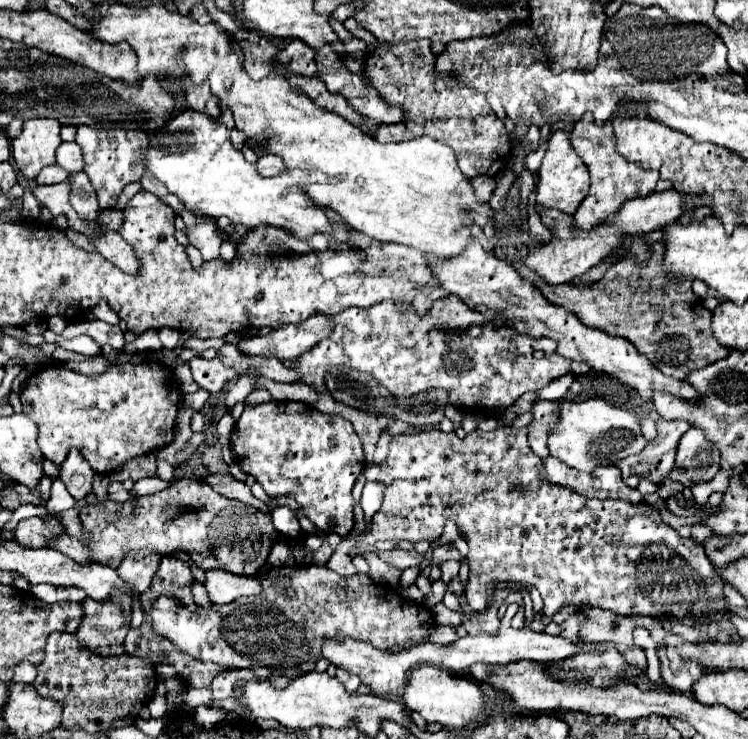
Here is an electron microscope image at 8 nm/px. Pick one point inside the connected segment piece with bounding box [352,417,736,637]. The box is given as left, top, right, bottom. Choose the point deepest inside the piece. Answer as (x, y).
(617, 555)

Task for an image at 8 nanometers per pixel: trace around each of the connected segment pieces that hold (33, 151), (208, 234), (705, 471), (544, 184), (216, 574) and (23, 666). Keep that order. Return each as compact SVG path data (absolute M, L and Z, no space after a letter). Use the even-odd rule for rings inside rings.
M28 119L24 123L24 131L12 141L12 157L26 179L36 179L36 175L42 171L42 167L56 163L54 151L62 143L60 127L62 125L56 119Z
M182 209L180 217L184 219L186 227L188 227L188 239L190 243L202 253L204 261L212 261L220 257L220 237L218 237L218 227L214 221L204 219L204 217L196 217L194 213Z
M690 427L676 451L676 465L670 473L670 479L680 481L682 485L710 481L720 469L720 453L714 443L704 437L704 431L698 427Z
M556 131L552 135L550 147L548 147L548 153L546 153L544 161L542 161L538 177L540 177L538 193L536 193L538 205L548 207L548 209L558 209L558 211L564 211L568 215L574 215L576 209L578 209L578 205L582 203L582 199L588 195L590 175L588 167L584 165L584 161L572 149L570 135L566 131Z
M216 569L216 571L206 571L206 591L212 603L226 605L240 597L260 595L262 585L254 577L240 577L240 575L232 575L222 569Z
M24 661L24 663L20 663L16 669L14 669L14 683L32 683L36 679L36 667L32 665L32 663L28 663L28 661Z

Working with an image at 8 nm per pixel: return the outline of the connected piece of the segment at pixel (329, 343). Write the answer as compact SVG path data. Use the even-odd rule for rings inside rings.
M444 297L434 303L432 311L426 317L418 317L410 307L406 313L396 313L396 305L392 301L382 301L368 309L350 307L338 315L330 317L336 327L332 327L332 335L322 339L296 359L296 371L300 371L304 383L312 385L318 391L326 391L324 373L332 367L352 367L358 371L368 371L374 379L390 389L396 397L410 397L430 387L450 389L450 405L460 405L468 409L486 409L486 411L502 411L510 407L520 395L526 391L542 389L550 381L570 371L572 361L556 355L556 343L552 339L530 339L526 335L516 333L512 327L502 325L498 319L490 323L482 313L472 311L458 297ZM534 351L544 351L542 359L534 357Z

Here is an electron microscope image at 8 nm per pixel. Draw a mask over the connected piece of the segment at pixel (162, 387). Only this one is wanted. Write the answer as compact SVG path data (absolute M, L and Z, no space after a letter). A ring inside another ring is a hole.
M156 361L138 365L132 365L130 362L118 363L94 377L70 371L60 365L50 365L30 377L28 385L20 393L20 401L24 407L24 415L28 415L28 419L32 419L38 425L40 431L38 445L48 461L62 465L66 455L72 449L78 449L90 463L94 473L108 475L118 467L122 467L126 461L140 455L148 455L158 447L170 445L174 441L174 419L178 413L180 393L176 383L170 379L168 371ZM136 371L138 371L138 409L136 409Z

